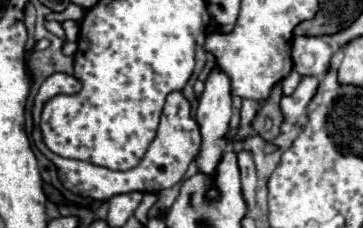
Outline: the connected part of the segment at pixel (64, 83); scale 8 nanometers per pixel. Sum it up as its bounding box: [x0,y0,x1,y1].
[34,74,82,112]

